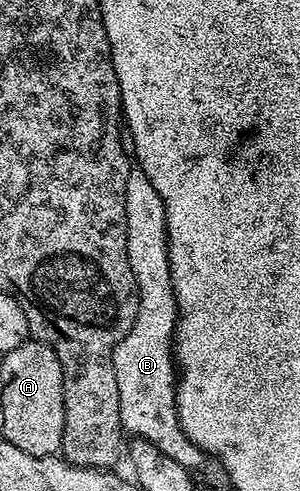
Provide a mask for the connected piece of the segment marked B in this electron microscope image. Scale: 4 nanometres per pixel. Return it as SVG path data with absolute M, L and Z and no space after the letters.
M137 164L131 165L128 172L128 188L124 188L124 212L126 213L126 251L128 264L132 268L132 276L136 276L138 285L138 311L136 320L114 349L112 368L116 372L116 388L120 388L120 420L122 429L134 438L143 438L150 442L164 456L176 460L176 464L187 470L197 471L197 466L204 461L202 450L180 428L180 420L174 403L174 387L176 385L176 363L174 360L174 329L178 323L178 305L174 295L174 285L168 264L166 251L166 213L164 202L160 200L160 192L152 188L152 180L144 176Z

